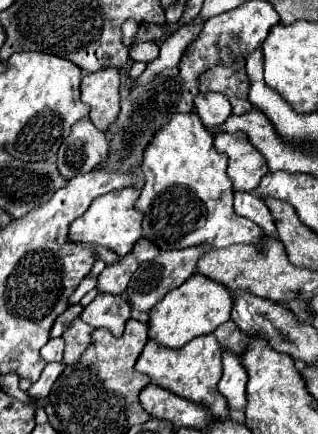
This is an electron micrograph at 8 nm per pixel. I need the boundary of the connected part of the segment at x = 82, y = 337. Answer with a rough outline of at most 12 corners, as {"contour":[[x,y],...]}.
{"contour":[[76,318],[64,332],[64,364],[90,346],[92,328]]}

